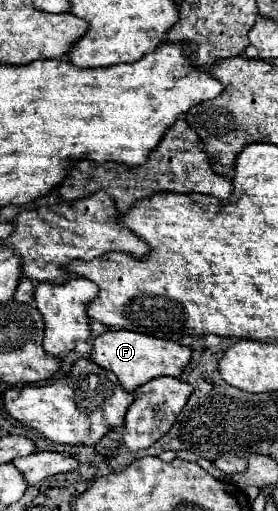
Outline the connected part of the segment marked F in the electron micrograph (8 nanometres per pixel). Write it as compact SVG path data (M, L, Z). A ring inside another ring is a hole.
M110 330L94 340L94 350L92 350L92 362L96 362L106 370L112 370L118 376L124 390L128 392L134 392L140 384L146 384L160 376L178 378L182 370L188 366L190 358L192 358L192 350L188 346L182 346L180 342L162 340L132 330Z

